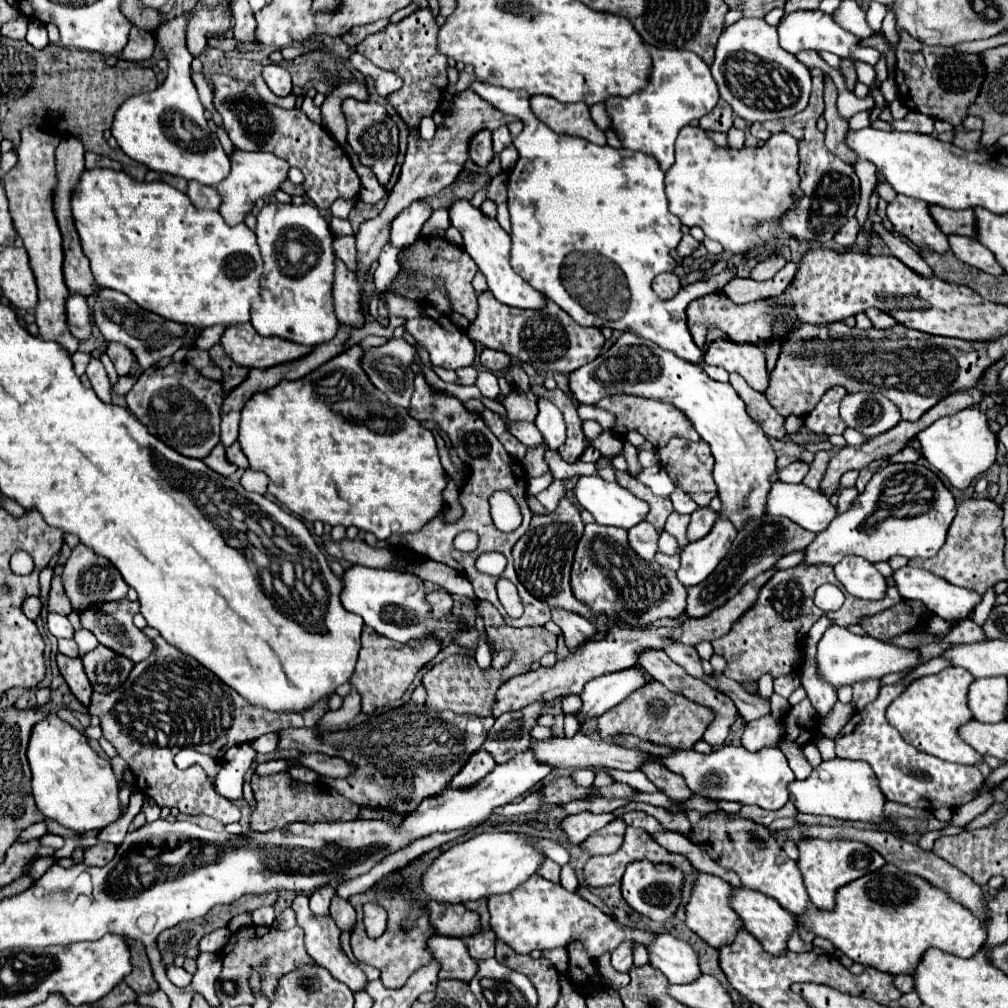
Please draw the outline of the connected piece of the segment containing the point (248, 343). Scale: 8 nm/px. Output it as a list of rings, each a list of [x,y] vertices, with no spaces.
[[[251,324],[225,328],[219,344],[235,364],[245,368],[271,368],[311,352],[309,346],[293,344],[291,340],[281,340],[279,336],[261,336]]]

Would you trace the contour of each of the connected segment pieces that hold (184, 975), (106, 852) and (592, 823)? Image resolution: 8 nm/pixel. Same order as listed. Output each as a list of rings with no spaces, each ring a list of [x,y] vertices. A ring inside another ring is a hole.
[[[169,964],[167,976],[169,976],[169,980],[179,988],[189,986],[189,982],[191,982],[191,978],[193,978],[189,972],[185,972],[185,968],[179,968],[179,966],[175,966],[175,964]]]
[[[97,844],[91,846],[89,850],[85,850],[85,864],[93,864],[93,866],[105,866],[113,856],[115,856],[115,844]]]
[[[581,812],[581,814],[573,814],[567,816],[559,822],[561,830],[567,834],[571,844],[579,844],[583,842],[589,834],[593,834],[595,830],[603,828],[607,822],[613,820],[613,814],[593,814],[593,812]]]

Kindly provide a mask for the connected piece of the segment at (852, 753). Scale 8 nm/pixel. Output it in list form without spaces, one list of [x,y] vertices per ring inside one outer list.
[[[891,684],[881,686],[879,696],[867,704],[861,712],[855,712],[851,720],[843,726],[843,730],[837,734],[837,756],[839,758],[851,758],[851,760],[865,760],[873,768],[881,792],[887,796],[887,800],[903,802],[913,808],[925,808],[935,810],[943,804],[955,808],[965,802],[969,802],[979,786],[983,784],[985,776],[979,772],[977,766],[963,766],[945,762],[941,758],[935,758],[931,754],[923,754],[909,746],[901,734],[885,720],[885,708],[893,700],[893,696],[899,696],[905,690],[905,684]]]

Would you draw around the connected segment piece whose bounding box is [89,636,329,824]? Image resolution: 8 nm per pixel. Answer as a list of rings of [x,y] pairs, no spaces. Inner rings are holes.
[[[161,636],[153,638],[153,652],[143,662],[135,664],[121,688],[111,694],[93,692],[89,716],[101,720],[103,736],[117,748],[117,754],[133,772],[135,786],[153,798],[161,808],[179,808],[183,814],[207,814],[221,824],[239,822],[239,808],[219,796],[199,764],[179,770],[173,762],[181,748],[193,748],[221,760],[231,746],[245,744],[263,732],[279,728],[313,728],[315,722],[329,710],[327,700],[303,712],[269,712],[255,708],[225,686],[213,672],[203,668],[191,656],[173,648]]]

